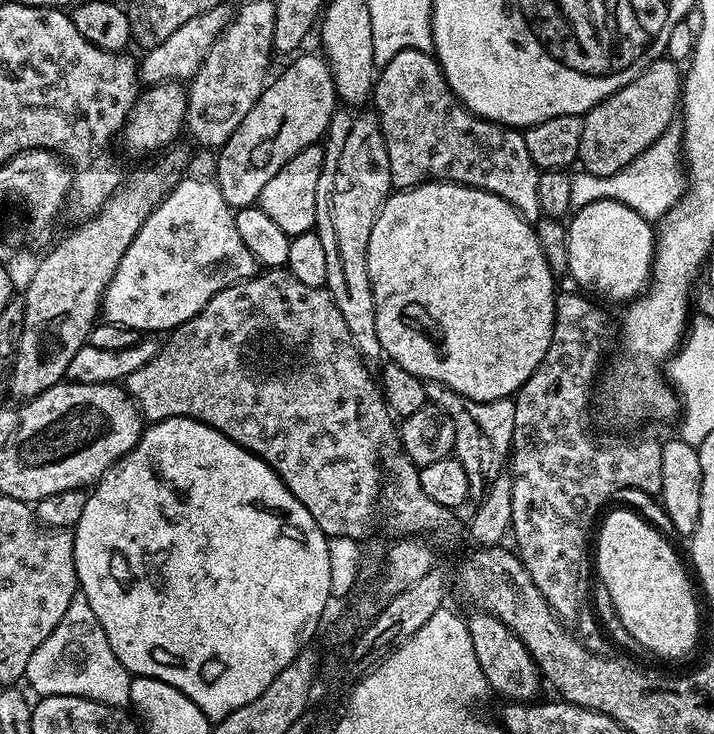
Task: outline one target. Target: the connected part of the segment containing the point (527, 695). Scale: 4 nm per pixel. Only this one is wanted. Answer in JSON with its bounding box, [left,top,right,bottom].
[467,610,542,702]

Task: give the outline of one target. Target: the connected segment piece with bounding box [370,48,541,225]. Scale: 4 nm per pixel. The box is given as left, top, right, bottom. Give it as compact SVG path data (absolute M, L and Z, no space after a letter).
M407 48L398 54L394 54L394 58L390 58L390 62L386 62L379 69L376 83L372 85L370 104L375 111L376 117L380 120L382 138L386 142L386 154L390 158L390 178L392 179L393 189L412 188L416 184L427 184L430 180L446 180L450 184L461 184L462 186L477 188L478 190L486 190L490 194L498 194L498 198L510 202L510 206L514 206L514 210L518 210L518 214L522 214L522 218L527 224L535 225L536 221L539 220L541 215L540 207L538 206L538 178L540 177L541 169L537 168L534 158L530 158L530 150L526 150L524 132L519 128L509 128L506 124L496 124L492 120L475 116L474 113L452 93L444 77L444 72L432 52L423 52L422 50Z

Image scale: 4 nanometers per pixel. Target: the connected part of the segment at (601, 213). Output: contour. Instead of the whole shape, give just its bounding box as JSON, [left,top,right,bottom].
[566,200,658,302]

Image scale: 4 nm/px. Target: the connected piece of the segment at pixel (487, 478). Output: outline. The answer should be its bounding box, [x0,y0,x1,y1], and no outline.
[426,380,515,497]

